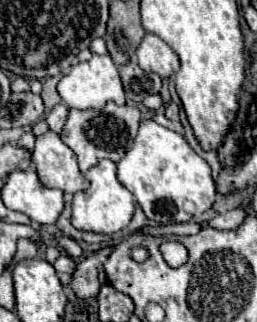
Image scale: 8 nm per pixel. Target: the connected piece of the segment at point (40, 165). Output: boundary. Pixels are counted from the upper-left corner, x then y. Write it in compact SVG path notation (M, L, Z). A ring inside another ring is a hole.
M52 131L36 139L32 161L44 187L56 187L64 193L78 193L88 187L86 177L78 169L74 151Z

